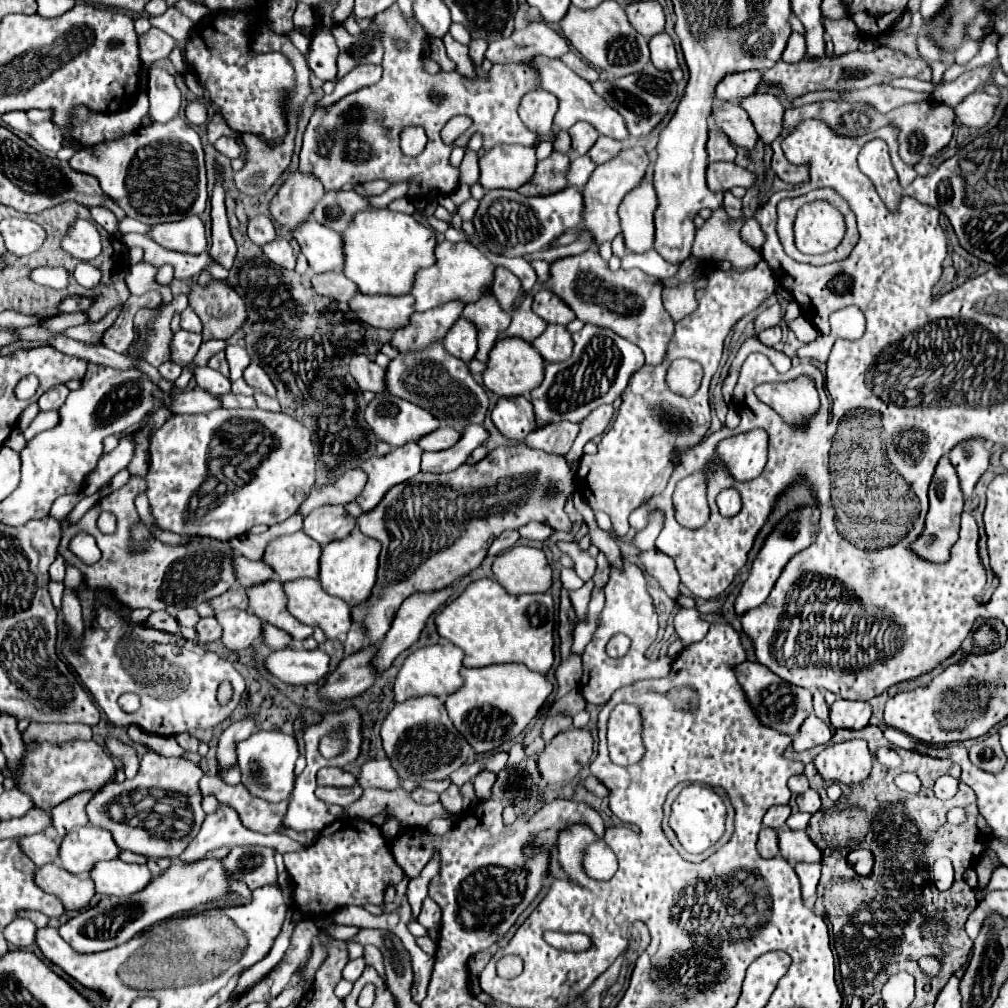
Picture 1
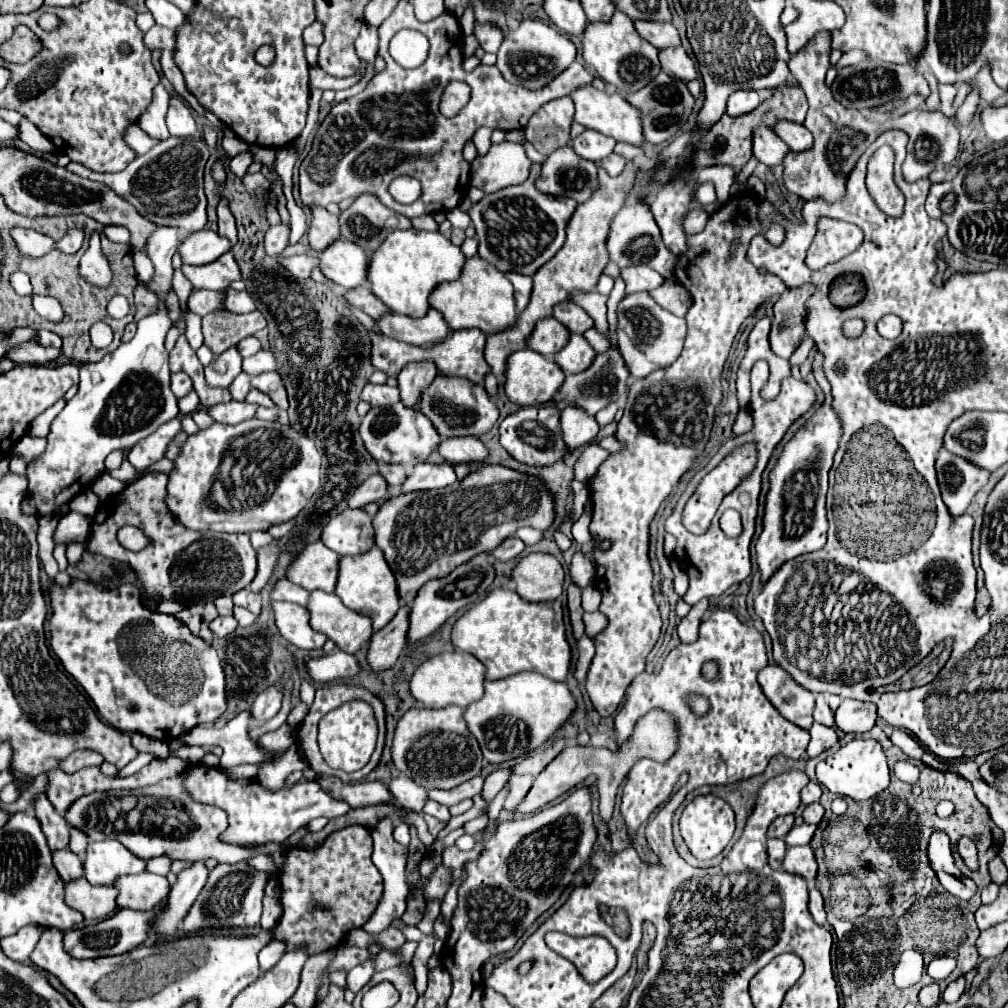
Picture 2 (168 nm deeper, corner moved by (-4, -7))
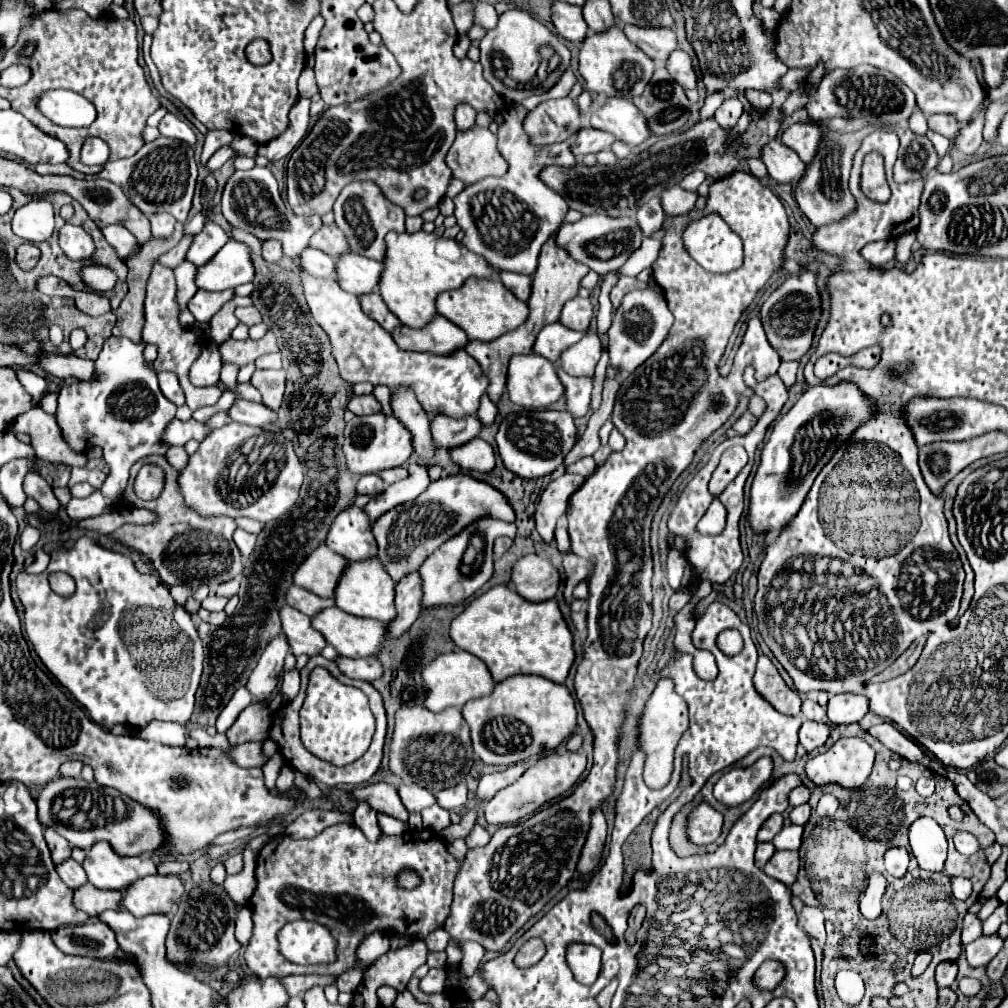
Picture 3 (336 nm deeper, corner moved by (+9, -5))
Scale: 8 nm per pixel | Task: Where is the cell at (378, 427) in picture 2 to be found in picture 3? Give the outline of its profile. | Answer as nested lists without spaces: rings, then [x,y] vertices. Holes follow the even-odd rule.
[[[384,412],[370,416],[354,416],[350,422],[346,422],[344,436],[344,454],[348,470],[358,476],[378,474],[380,470],[402,466],[414,454],[412,434],[408,432],[408,428],[396,416],[386,416]]]

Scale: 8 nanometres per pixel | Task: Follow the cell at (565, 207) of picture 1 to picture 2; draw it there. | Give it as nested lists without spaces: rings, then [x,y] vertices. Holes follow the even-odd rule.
[[[531,164],[531,174],[525,184],[507,186],[493,194],[485,194],[467,212],[479,240],[477,256],[493,264],[501,272],[517,272],[533,276],[545,262],[549,262],[565,242],[565,226],[577,208],[577,202],[565,196],[541,194],[535,188],[541,164]]]

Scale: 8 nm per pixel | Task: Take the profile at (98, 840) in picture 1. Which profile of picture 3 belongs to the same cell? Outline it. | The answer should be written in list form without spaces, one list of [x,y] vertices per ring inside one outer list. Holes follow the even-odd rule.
[[[96,842],[88,848],[82,866],[88,882],[104,890],[124,890],[134,880],[156,874],[156,864],[152,858],[120,856],[108,842]]]

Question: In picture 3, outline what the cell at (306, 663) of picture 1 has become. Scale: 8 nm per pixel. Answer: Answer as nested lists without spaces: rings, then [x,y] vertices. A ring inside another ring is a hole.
[[[338,656],[338,658],[334,658],[334,662],[344,676],[354,678],[354,680],[372,682],[372,680],[382,676],[380,662],[374,660],[374,658],[344,658],[344,656]]]

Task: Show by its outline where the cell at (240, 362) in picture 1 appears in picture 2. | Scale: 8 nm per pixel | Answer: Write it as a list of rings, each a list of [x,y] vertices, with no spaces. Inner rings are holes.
[[[259,350],[257,354],[243,358],[243,370],[251,376],[257,376],[263,372],[273,372],[273,370],[277,370],[277,358],[271,350]]]

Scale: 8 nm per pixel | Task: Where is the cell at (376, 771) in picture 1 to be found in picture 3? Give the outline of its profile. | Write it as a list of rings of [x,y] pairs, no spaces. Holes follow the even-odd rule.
[[[400,784],[396,790],[408,812],[420,812],[422,808],[436,802],[434,796],[426,788],[420,788],[418,784]]]

